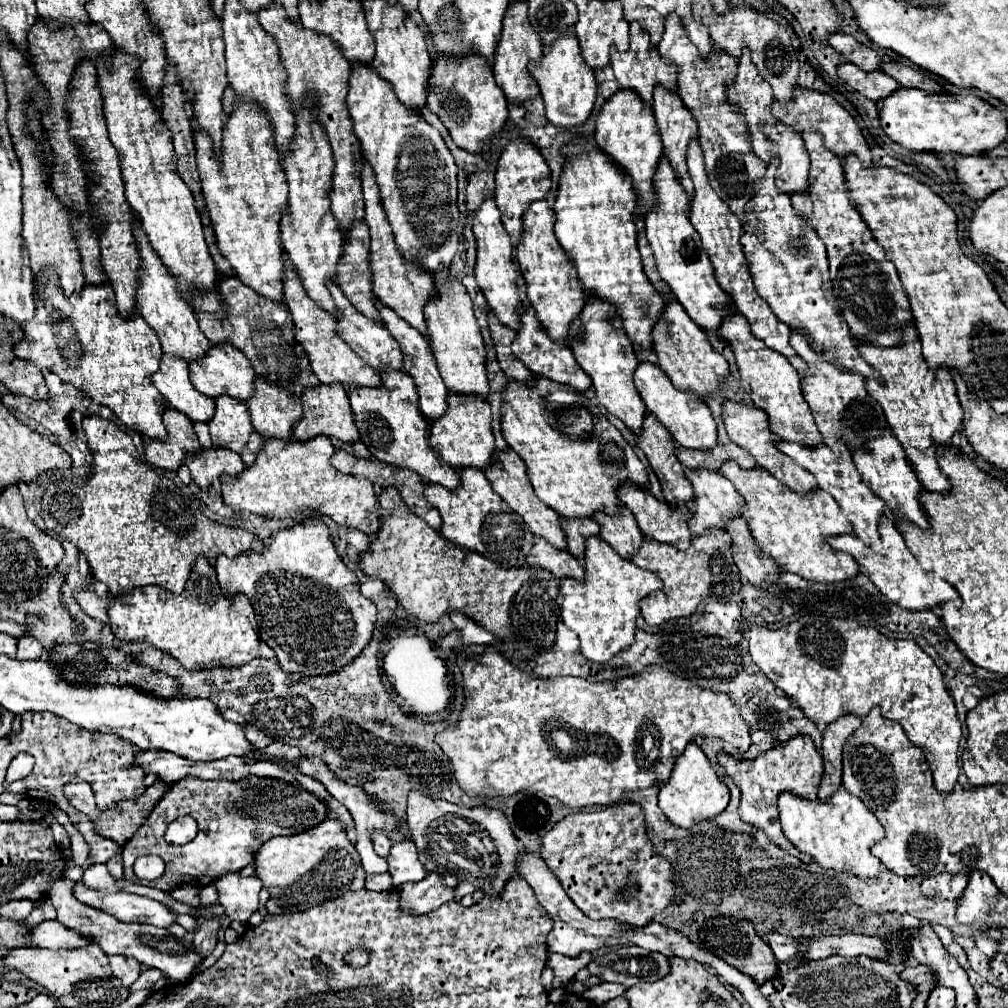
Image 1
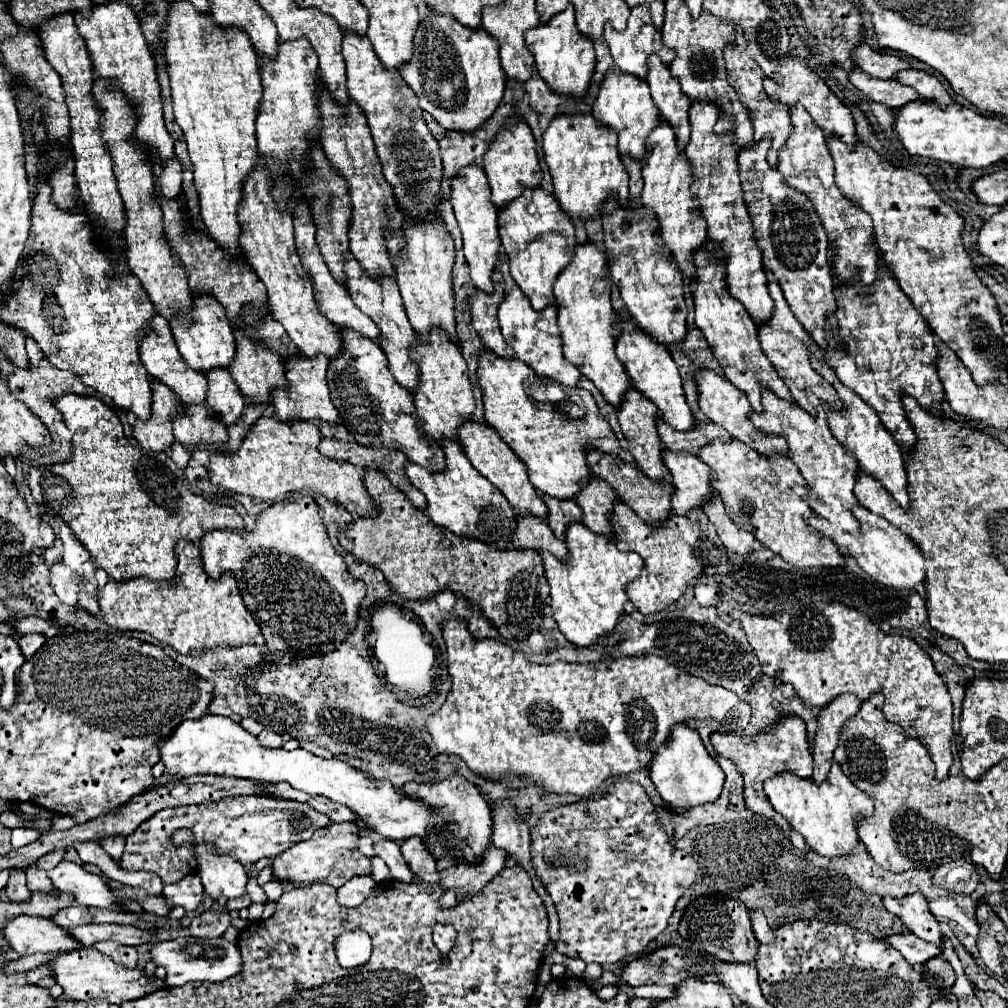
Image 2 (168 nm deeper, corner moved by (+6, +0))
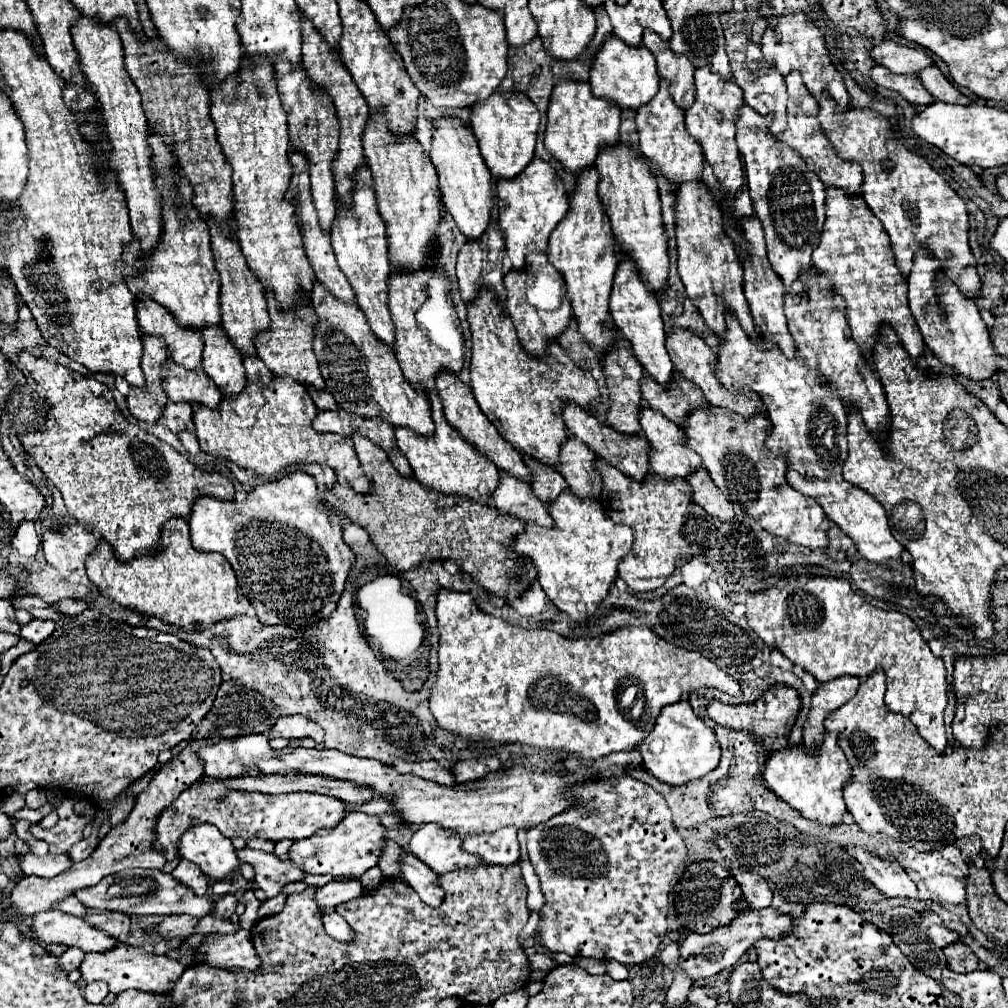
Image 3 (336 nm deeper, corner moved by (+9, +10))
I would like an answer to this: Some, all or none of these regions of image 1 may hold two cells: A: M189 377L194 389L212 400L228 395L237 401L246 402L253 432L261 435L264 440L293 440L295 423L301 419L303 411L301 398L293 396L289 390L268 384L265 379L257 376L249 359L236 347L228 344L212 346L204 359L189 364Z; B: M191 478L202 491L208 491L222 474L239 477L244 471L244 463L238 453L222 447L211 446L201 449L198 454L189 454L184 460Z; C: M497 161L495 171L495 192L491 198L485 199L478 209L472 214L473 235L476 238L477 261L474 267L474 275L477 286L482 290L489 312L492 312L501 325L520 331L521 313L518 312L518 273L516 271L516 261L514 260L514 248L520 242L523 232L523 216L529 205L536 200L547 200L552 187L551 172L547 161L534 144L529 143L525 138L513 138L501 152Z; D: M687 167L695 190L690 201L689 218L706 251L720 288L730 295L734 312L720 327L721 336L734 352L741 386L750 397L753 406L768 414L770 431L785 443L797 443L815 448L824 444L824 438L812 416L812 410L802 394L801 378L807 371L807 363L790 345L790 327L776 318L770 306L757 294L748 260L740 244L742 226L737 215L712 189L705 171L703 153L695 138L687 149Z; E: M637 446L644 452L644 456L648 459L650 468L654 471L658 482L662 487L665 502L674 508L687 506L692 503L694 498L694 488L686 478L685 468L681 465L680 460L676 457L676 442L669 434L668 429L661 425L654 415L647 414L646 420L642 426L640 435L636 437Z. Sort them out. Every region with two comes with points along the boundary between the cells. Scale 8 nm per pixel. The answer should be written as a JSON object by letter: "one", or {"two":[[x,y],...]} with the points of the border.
{"A":{"two":[[256,375],[253,380],[254,393],[249,399],[244,401]]},"B":"one","C":{"two":[[493,197],[500,213],[501,224],[513,248]]},"D":{"two":[[734,311],[736,310],[745,319],[748,328],[757,338],[782,354],[801,377]]},"E":"one"}

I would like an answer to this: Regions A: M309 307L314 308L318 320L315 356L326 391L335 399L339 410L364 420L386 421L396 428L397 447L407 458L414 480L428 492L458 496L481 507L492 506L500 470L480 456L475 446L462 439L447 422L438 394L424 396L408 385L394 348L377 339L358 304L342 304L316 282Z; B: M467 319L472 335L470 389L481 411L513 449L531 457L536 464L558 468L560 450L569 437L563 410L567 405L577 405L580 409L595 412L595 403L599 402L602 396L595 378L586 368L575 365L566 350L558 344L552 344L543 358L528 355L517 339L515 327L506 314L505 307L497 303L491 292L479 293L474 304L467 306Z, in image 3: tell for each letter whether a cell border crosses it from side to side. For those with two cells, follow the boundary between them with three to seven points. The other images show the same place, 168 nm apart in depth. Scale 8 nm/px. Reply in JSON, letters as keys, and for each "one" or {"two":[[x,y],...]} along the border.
{"A":{"two":[[429,397],[433,421],[431,436],[420,436],[406,427],[396,428]]},"B":"one"}

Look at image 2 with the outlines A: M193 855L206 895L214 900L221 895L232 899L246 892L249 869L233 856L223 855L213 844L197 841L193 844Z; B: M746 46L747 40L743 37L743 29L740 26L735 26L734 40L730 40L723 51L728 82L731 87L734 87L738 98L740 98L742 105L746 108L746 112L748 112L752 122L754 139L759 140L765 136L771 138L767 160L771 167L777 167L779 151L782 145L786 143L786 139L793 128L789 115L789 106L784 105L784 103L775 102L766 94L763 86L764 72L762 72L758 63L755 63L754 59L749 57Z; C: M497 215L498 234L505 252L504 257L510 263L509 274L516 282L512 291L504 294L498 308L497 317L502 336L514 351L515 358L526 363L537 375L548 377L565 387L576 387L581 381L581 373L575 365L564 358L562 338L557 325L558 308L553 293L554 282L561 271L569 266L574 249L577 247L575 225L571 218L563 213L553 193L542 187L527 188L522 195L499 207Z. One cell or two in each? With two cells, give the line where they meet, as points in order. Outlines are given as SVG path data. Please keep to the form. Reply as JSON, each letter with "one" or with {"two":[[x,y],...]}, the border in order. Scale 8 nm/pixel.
{"A":"one","B":"one","C":{"two":[[516,286],[535,309],[543,309],[550,302],[554,302]]}}

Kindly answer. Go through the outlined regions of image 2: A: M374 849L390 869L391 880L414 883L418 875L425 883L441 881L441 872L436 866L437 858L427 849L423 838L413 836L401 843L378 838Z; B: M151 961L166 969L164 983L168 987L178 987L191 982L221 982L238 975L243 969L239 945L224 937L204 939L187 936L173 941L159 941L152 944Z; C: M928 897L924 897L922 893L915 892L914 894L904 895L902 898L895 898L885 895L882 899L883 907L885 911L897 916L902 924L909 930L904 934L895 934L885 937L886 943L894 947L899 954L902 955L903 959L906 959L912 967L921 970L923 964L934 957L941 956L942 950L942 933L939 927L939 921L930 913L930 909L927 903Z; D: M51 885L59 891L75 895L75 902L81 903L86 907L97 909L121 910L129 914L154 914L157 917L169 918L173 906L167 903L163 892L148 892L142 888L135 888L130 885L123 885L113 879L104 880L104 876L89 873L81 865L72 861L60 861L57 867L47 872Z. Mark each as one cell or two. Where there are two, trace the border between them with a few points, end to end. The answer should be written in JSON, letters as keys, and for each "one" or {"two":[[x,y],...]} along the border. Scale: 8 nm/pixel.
{"A":{"two":[[400,843],[401,855],[416,875]]},"B":"one","C":{"two":[[909,932],[911,931],[920,938],[940,947]]},"D":{"two":[[105,881],[104,884],[113,893],[121,909]]}}

